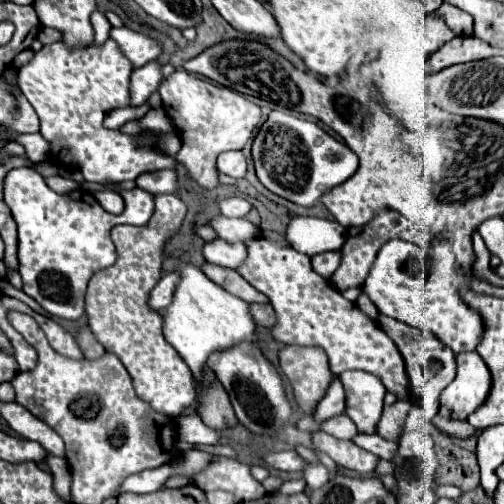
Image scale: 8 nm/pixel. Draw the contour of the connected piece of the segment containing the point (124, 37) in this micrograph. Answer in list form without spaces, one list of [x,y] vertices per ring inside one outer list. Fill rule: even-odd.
[[[112,28],[110,38],[114,38],[122,50],[122,54],[134,64],[134,66],[144,66],[146,62],[154,60],[160,52],[162,52],[162,44],[140,32],[140,30],[132,30],[132,28]]]

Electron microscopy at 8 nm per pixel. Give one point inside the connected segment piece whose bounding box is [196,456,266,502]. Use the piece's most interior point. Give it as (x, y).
(235, 477)

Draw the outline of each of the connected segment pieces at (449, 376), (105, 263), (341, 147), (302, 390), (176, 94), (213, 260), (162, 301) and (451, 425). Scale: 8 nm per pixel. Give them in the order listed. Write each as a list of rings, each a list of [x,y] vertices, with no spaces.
[[[384,314],[378,316],[378,322],[380,322],[380,328],[392,338],[392,342],[396,344],[400,354],[406,358],[406,370],[408,370],[410,384],[420,386],[420,384],[426,384],[428,380],[432,380],[438,388],[446,388],[454,380],[454,376],[456,376],[456,354],[452,352],[452,348],[442,346],[442,342],[432,332],[416,330],[414,326],[408,326],[404,322],[396,322],[394,318],[388,318]]]
[[[12,168],[6,178],[4,178],[4,202],[8,204],[14,222],[18,224],[18,262],[20,262],[20,276],[24,286],[30,288],[22,288],[28,296],[32,296],[48,314],[58,316],[58,318],[66,318],[66,320],[80,320],[84,314],[84,294],[86,294],[86,286],[88,280],[92,278],[92,274],[108,268],[114,264],[116,260],[116,248],[110,240],[110,230],[116,224],[129,224],[134,226],[144,226],[148,224],[148,220],[152,218],[154,212],[154,198],[152,194],[134,188],[120,192],[124,199],[125,208],[122,214],[114,216],[110,212],[106,212],[96,198],[88,192],[88,190],[76,190],[70,194],[58,194],[54,190],[50,190],[44,182],[44,178],[34,172],[32,168]]]
[[[272,110],[252,144],[252,158],[260,182],[274,194],[300,204],[312,206],[324,192],[348,180],[356,168],[356,154],[342,142],[334,140],[314,122]]]
[[[286,346],[280,350],[280,366],[292,382],[298,406],[312,414],[332,380],[324,350],[318,346]]]
[[[174,70],[160,82],[160,96],[166,114],[174,120],[176,132],[182,138],[182,148],[176,160],[184,164],[190,176],[204,188],[218,186],[216,156],[224,150],[242,150],[252,130],[262,118],[260,106],[250,102],[244,94],[216,86],[211,80],[186,70]]]
[[[214,240],[214,242],[208,242],[204,246],[204,256],[210,264],[216,264],[216,266],[224,266],[224,268],[240,268],[244,264],[244,258],[248,256],[248,250],[242,242],[236,242],[236,244],[230,244],[230,242],[224,242],[224,240]]]
[[[178,272],[166,274],[166,276],[154,286],[154,290],[152,290],[152,294],[150,294],[150,306],[152,306],[154,310],[164,310],[164,308],[172,302],[174,290],[176,290],[178,282],[180,282],[180,274],[178,274]]]
[[[436,416],[434,418],[434,424],[442,430],[442,432],[448,432],[452,436],[458,436],[458,438],[468,438],[472,434],[478,434],[478,430],[474,430],[468,422],[460,422],[460,420],[450,420],[450,418],[440,418]]]

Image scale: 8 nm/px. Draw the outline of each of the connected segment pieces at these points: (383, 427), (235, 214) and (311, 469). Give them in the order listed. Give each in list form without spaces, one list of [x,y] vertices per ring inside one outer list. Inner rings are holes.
[[[396,401],[390,406],[384,406],[382,418],[378,422],[378,434],[386,440],[398,442],[402,434],[403,424],[408,413],[408,402]]]
[[[240,196],[224,198],[224,200],[218,202],[218,206],[220,206],[220,212],[224,216],[228,216],[228,218],[244,218],[252,208],[252,204],[248,200],[244,200],[244,198],[240,198]]]
[[[310,464],[304,468],[304,480],[306,484],[314,490],[318,490],[320,486],[324,486],[328,482],[328,470],[322,464]]]

